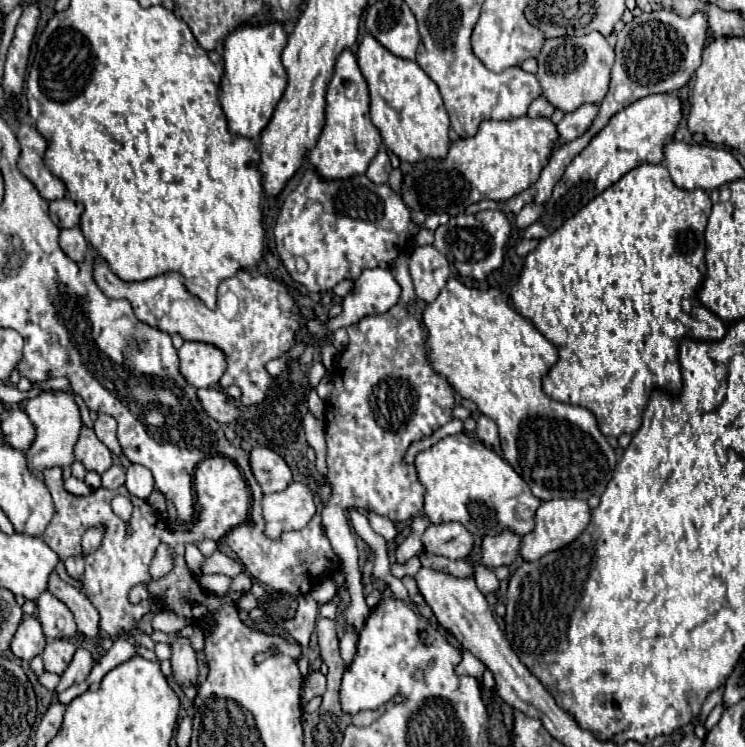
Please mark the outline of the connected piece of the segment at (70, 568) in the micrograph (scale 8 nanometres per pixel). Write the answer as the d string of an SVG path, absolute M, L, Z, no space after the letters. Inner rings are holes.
M67 557L65 559L65 569L73 579L79 579L83 573L83 557Z

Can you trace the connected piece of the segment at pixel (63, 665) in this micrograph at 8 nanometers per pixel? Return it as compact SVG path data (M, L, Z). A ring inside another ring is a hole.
M53 639L53 641L49 641L45 651L43 651L45 671L61 675L67 669L67 665L71 663L75 649L77 647L69 639Z

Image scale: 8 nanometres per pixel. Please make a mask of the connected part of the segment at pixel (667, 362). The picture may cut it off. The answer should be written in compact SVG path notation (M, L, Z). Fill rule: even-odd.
M643 163L643 165L631 169L627 175L623 175L617 183L613 183L609 189L605 189L593 201L589 201L575 217L567 219L557 231L553 231L551 235L541 239L539 245L525 259L521 277L519 277L517 285L511 289L511 301L513 301L515 309L523 317L531 319L533 325L557 347L557 353L559 353L557 363L543 377L543 391L551 399L589 409L597 417L597 423L599 423L599 429L603 435L619 437L621 433L635 433L639 429L639 419L643 415L643 409L649 401L649 391L653 391L653 387L667 389L673 393L677 393L681 389L681 367L679 367L679 359L677 359L677 349L679 349L679 343L683 337L693 337L693 339L703 339L703 341L719 341L727 333L725 323L721 319L717 319L717 315L713 315L701 303L701 299L697 295L697 289L701 287L705 271L707 271L705 269L705 237L703 237L703 233L707 227L709 213L711 213L711 199L709 199L707 191L679 189L671 181L665 165Z

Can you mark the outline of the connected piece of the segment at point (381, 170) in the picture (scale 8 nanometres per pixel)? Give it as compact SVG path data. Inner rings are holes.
M381 147L377 151L377 155L373 157L373 161L369 163L365 175L369 179L373 179L373 183L387 183L389 173L391 173L391 163L389 163L389 157L385 153L385 147Z

